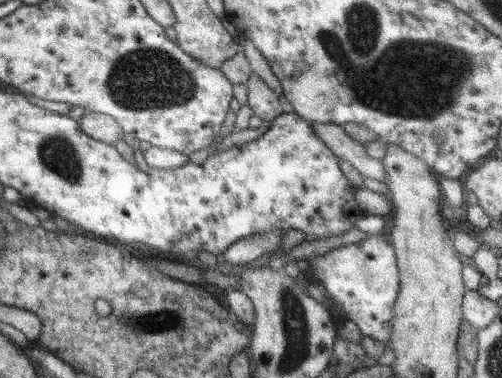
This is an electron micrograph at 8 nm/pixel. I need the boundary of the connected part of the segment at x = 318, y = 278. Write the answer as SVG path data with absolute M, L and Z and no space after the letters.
M371 235L308 260L311 276L293 278L293 281L329 311L335 326L339 329L343 322L352 320L361 335L382 343L388 340L399 290L399 270L389 240Z

